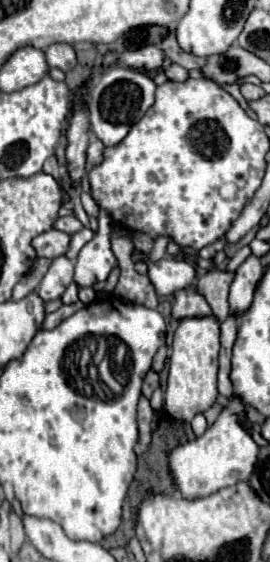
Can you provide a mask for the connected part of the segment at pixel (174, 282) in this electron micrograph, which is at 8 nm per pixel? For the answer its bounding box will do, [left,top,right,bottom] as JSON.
[148,258,196,296]

